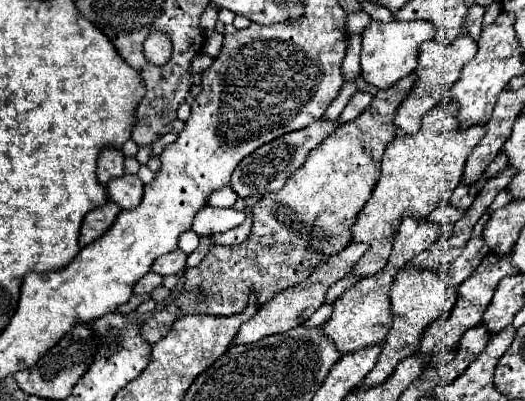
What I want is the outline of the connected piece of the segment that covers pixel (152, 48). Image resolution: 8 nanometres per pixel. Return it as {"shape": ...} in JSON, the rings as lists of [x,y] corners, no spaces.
{"shape":[[[153,31],[143,43],[143,51],[145,51],[145,57],[147,57],[149,63],[165,65],[171,59],[171,53],[173,53],[169,35],[163,33],[163,31]]]}

